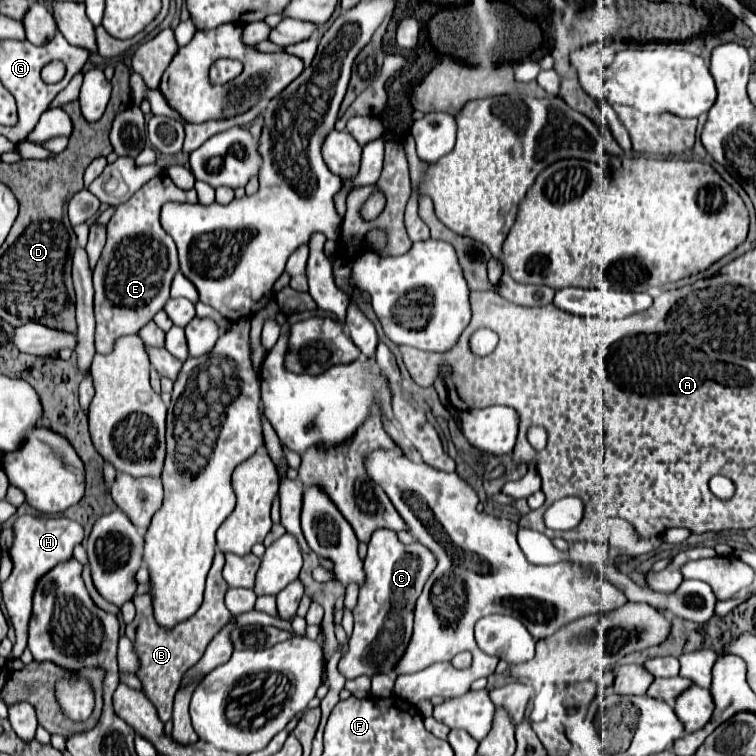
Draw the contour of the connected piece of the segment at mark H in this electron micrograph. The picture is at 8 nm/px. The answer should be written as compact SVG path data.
M21 515L13 523L13 545L9 549L13 571L7 581L1 583L3 603L7 607L9 624L14 628L16 641L10 653L10 659L20 658L27 647L28 624L31 619L31 603L33 593L37 587L37 581L49 573L55 565L69 561L75 557L79 563L88 564L87 554L81 543L85 537L83 527L77 521L71 521L67 517L37 517L37 515Z

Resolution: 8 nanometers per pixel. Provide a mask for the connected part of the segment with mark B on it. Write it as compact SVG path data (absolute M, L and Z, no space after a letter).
M217 551L215 559L213 559L213 567L207 575L207 587L205 587L205 599L203 599L203 605L199 607L199 611L179 623L175 629L163 633L157 625L155 625L155 619L151 617L151 595L145 593L145 595L139 595L133 599L135 603L135 609L137 609L137 615L135 619L125 627L125 635L131 639L133 643L133 651L137 653L139 657L139 669L137 669L137 677L143 685L143 693L149 697L149 701L153 703L157 713L159 713L159 719L163 723L167 723L171 719L171 709L173 709L173 697L179 689L179 681L183 677L183 673L195 665L195 661L203 655L203 651L207 649L207 645L211 643L211 639L225 627L229 625L231 621L235 621L235 615L229 613L229 609L223 605L223 593L227 591L227 583L223 581L221 577L221 569L223 569L223 553Z

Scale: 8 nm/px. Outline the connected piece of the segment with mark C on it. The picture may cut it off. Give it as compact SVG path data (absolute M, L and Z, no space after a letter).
M389 529L373 533L363 565L365 583L359 589L359 599L353 609L353 635L349 639L347 653L339 661L339 671L347 679L355 679L359 675L373 677L377 673L393 675L397 665L395 661L403 657L411 641L415 601L435 567L437 557L425 545L419 545L419 541L403 545Z

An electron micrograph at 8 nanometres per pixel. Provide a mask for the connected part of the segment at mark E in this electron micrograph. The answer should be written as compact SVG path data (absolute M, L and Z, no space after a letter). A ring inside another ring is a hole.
M159 175L143 185L129 201L117 205L107 223L107 243L93 273L97 353L109 353L113 341L121 335L137 333L169 299L171 277L179 271L179 261L175 241L159 223L159 211L167 201L198 203L197 192L183 191L169 177Z

